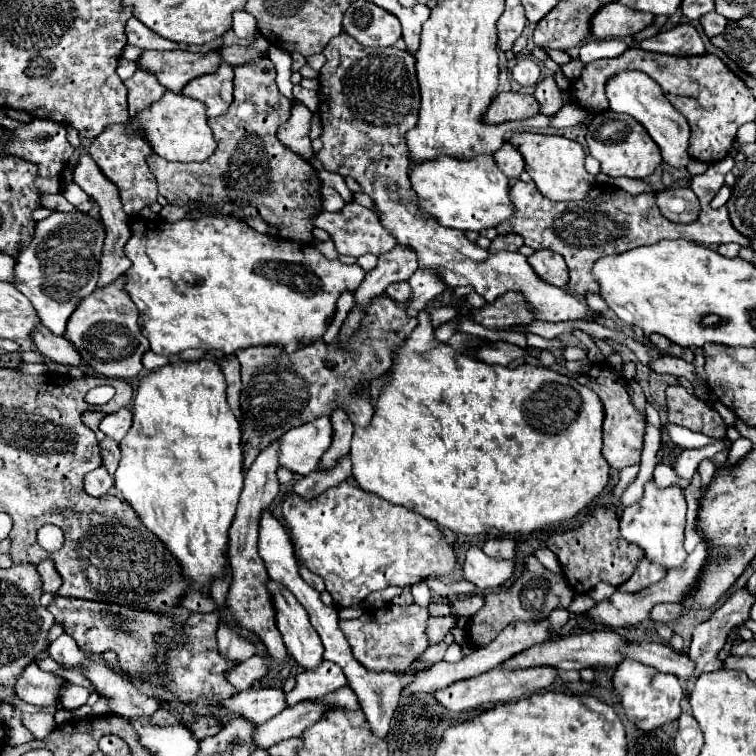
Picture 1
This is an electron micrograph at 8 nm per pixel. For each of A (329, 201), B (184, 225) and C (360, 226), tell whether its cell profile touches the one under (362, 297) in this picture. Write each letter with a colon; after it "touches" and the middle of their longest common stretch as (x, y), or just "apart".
A: apart
B: touches (360, 283)
C: touches (388, 251)

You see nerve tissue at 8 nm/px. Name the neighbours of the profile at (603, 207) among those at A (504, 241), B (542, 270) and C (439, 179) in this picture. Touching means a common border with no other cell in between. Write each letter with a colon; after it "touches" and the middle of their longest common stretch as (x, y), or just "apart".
A: touches (516, 234)
B: touches (562, 258)
C: touches (512, 204)

